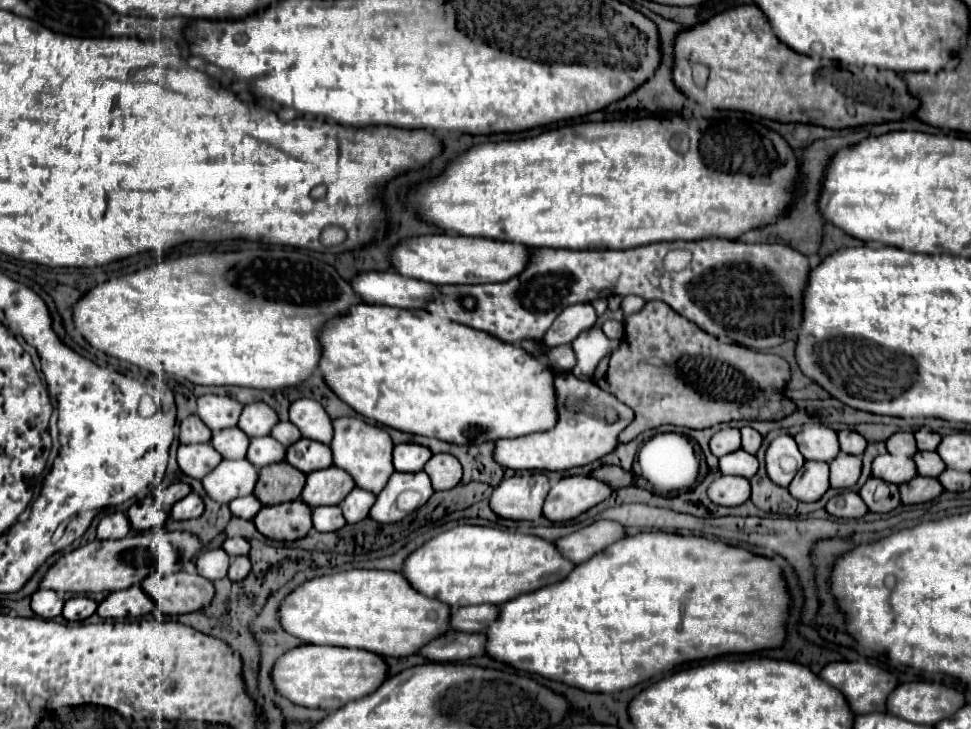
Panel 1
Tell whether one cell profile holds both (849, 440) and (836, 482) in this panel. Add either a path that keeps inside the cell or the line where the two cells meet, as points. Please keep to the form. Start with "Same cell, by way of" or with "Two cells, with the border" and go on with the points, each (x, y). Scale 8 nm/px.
Two cells, with the border (841, 452), (844, 452), (848, 455), (861, 456)

